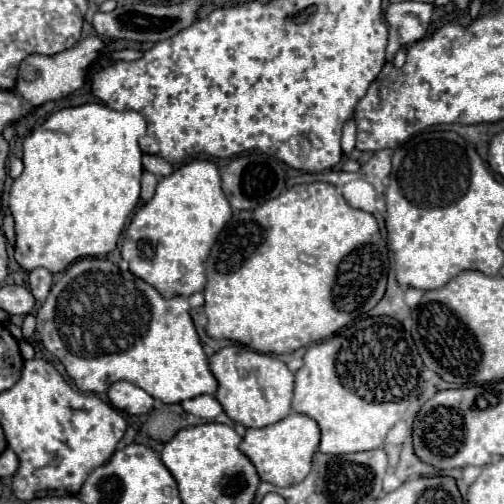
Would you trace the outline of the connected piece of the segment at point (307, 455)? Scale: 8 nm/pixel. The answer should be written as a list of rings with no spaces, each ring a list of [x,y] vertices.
[[[293,412],[277,424],[249,428],[241,442],[241,450],[247,454],[247,458],[251,458],[263,482],[271,482],[275,486],[293,486],[305,480],[311,472],[311,458],[319,450],[319,426],[313,418]]]

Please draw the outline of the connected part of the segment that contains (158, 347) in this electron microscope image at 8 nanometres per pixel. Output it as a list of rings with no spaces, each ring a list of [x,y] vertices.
[[[81,258],[61,274],[37,312],[37,332],[43,346],[61,360],[67,376],[83,392],[105,392],[117,380],[133,382],[165,404],[217,392],[217,380],[209,370],[207,356],[189,316],[187,298],[175,296],[165,300],[151,284],[135,278],[131,272],[123,276],[119,266],[105,258]]]

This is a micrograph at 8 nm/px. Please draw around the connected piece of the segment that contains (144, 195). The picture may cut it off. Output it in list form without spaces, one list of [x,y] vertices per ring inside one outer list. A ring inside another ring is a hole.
[[[143,172],[141,178],[141,202],[149,202],[155,194],[157,188],[157,176],[153,176],[151,172]]]

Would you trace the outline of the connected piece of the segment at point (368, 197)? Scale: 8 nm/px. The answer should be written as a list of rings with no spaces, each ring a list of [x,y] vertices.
[[[357,180],[357,182],[349,182],[347,186],[339,188],[343,192],[343,196],[347,198],[347,202],[355,208],[365,208],[369,212],[375,212],[375,202],[377,202],[377,194],[373,190],[371,184],[367,184],[365,180]]]

